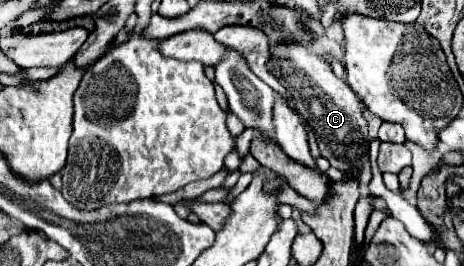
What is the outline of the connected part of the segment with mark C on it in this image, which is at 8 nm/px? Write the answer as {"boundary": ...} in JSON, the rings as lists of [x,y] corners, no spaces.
{"boundary":[[[277,42],[269,52],[271,58],[267,68],[289,90],[295,102],[295,110],[315,130],[321,156],[343,174],[357,174],[365,186],[369,182],[367,122],[361,114],[361,102],[355,98],[355,92],[343,80],[339,80],[331,66],[315,56],[303,42]]]}

